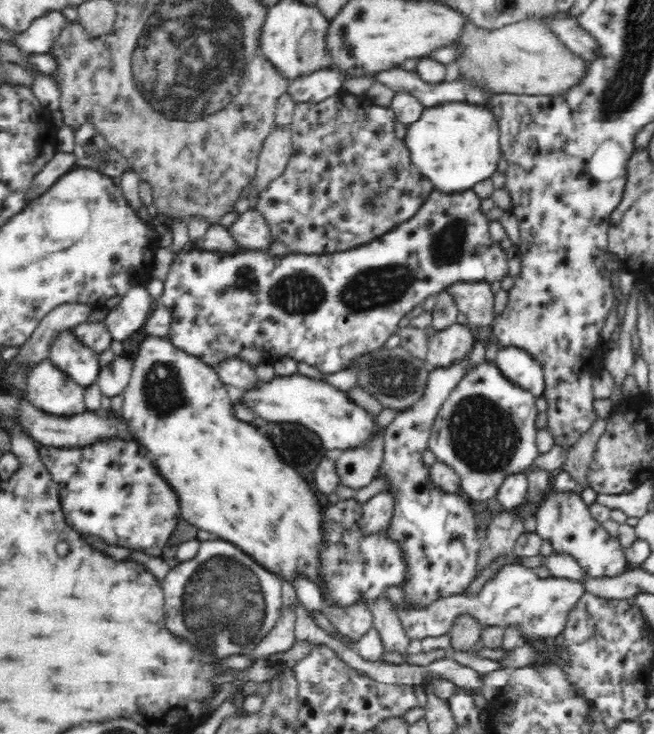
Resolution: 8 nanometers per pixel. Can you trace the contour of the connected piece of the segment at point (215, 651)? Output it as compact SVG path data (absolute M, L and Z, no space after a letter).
M216 537L200 542L196 555L171 568L160 582L166 598L166 630L192 644L194 650L206 652L214 662L220 662L234 654L250 654L264 636L274 628L282 608L281 574L258 564L239 546Z

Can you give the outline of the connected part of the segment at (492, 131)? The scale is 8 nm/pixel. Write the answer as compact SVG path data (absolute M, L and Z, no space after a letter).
M447 102L425 107L416 122L407 125L403 138L410 164L431 182L432 189L459 193L496 172L502 157L498 123L491 109L463 102Z

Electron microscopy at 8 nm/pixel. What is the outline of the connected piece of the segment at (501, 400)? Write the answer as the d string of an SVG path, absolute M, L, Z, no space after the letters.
M496 362L475 364L444 401L434 422L429 449L460 475L461 488L479 506L495 497L504 476L522 473L536 456L535 397L502 375Z

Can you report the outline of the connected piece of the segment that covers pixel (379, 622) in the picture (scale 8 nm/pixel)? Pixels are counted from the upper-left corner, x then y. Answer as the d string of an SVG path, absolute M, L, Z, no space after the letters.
M384 597L373 600L374 605L371 607L373 614L372 629L378 631L382 649L384 652L404 651L411 642L404 634L402 625L398 623L398 617L390 611L390 601Z

